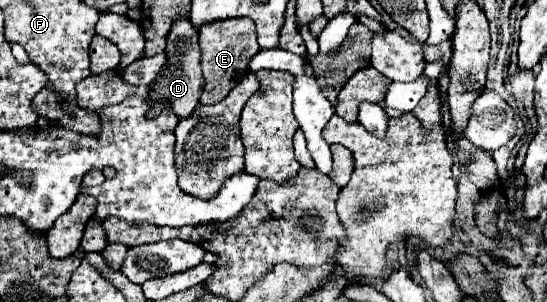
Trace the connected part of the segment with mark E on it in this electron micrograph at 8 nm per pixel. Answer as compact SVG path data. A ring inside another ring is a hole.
M228 18L222 22L210 22L200 26L198 34L198 44L202 52L202 74L206 80L200 104L216 104L246 76L248 56L260 50L256 42L256 28L254 22L248 18Z

